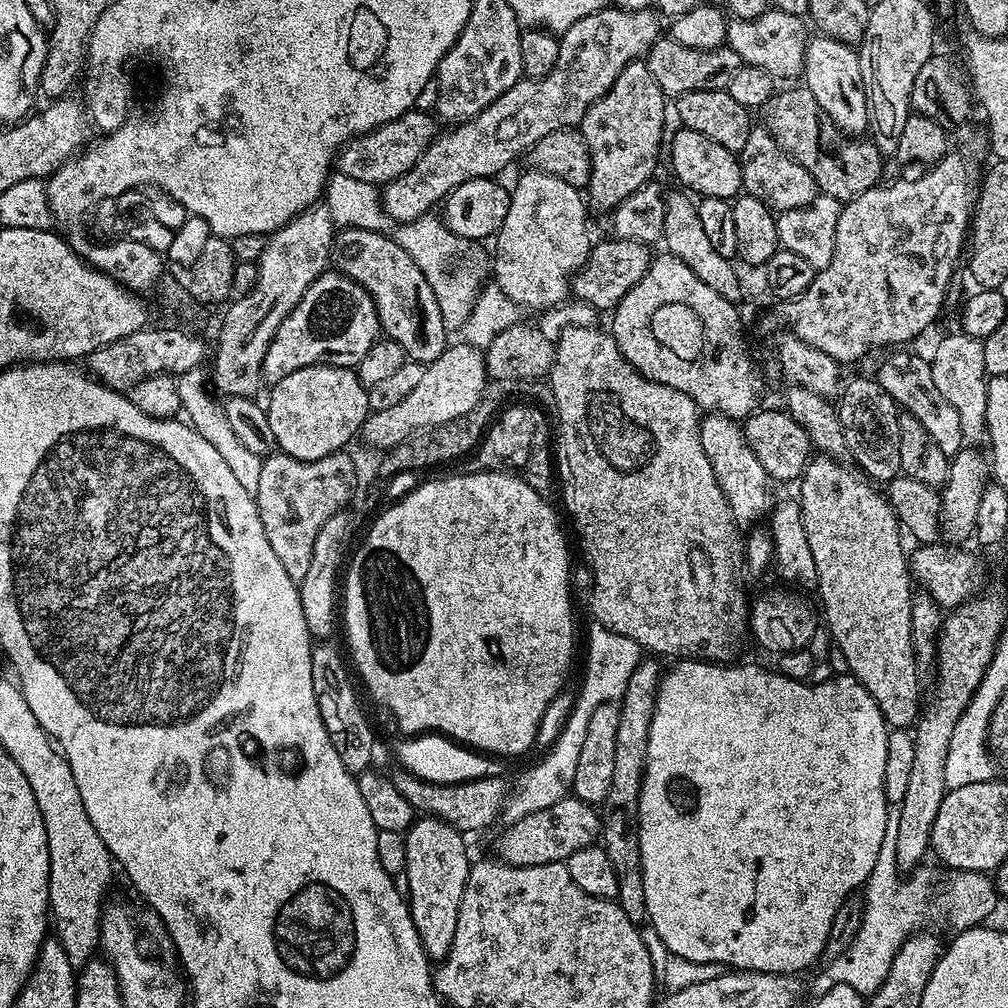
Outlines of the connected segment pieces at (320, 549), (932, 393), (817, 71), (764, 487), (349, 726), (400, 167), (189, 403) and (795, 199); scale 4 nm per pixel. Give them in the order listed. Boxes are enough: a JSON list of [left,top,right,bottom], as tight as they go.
[[298,511,353,638],[876,350,964,458],[803,34,869,138],[700,414,770,525],[312,642,376,774],[335,110,438,186],[176,367,262,494],[738,126,818,214]]

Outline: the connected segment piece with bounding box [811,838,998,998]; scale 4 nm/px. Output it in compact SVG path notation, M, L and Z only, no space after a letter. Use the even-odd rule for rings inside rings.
M886 838L882 842L882 850L878 854L878 862L874 862L874 870L868 876L866 891L872 897L868 900L868 909L863 909L858 934L854 934L854 942L839 958L826 964L824 973L812 984L813 997L826 994L834 986L852 986L854 990L865 998L870 998L886 982L886 974L890 974L891 963L898 954L902 942L906 942L915 932L921 931L931 920L936 920L941 916L946 923L956 932L965 932L967 928L974 928L985 923L984 920L996 908L998 893L993 881L982 872L957 872L953 871L949 880L944 880L940 884L940 876L932 868L921 866L911 873L909 880L904 880L900 884L901 869L896 867L896 841Z

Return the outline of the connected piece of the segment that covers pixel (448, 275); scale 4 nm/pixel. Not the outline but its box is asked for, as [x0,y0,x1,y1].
[394,214,482,330]

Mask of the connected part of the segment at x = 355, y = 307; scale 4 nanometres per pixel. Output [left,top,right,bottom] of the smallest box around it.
[262,270,381,386]

